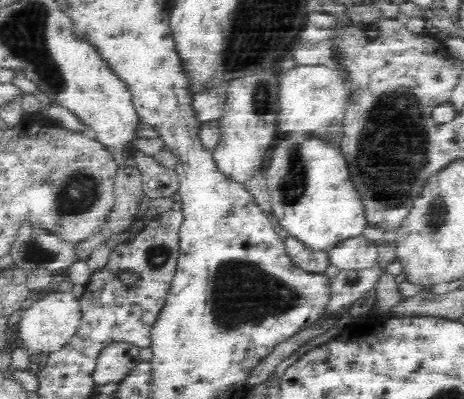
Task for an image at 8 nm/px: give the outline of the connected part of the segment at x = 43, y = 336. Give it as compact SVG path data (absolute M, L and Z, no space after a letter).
M71 291L50 292L34 300L32 305L27 308L22 319L18 323L16 334L18 344L28 349L28 354L49 356L70 342L70 339L78 332L82 312L80 312L79 297Z

